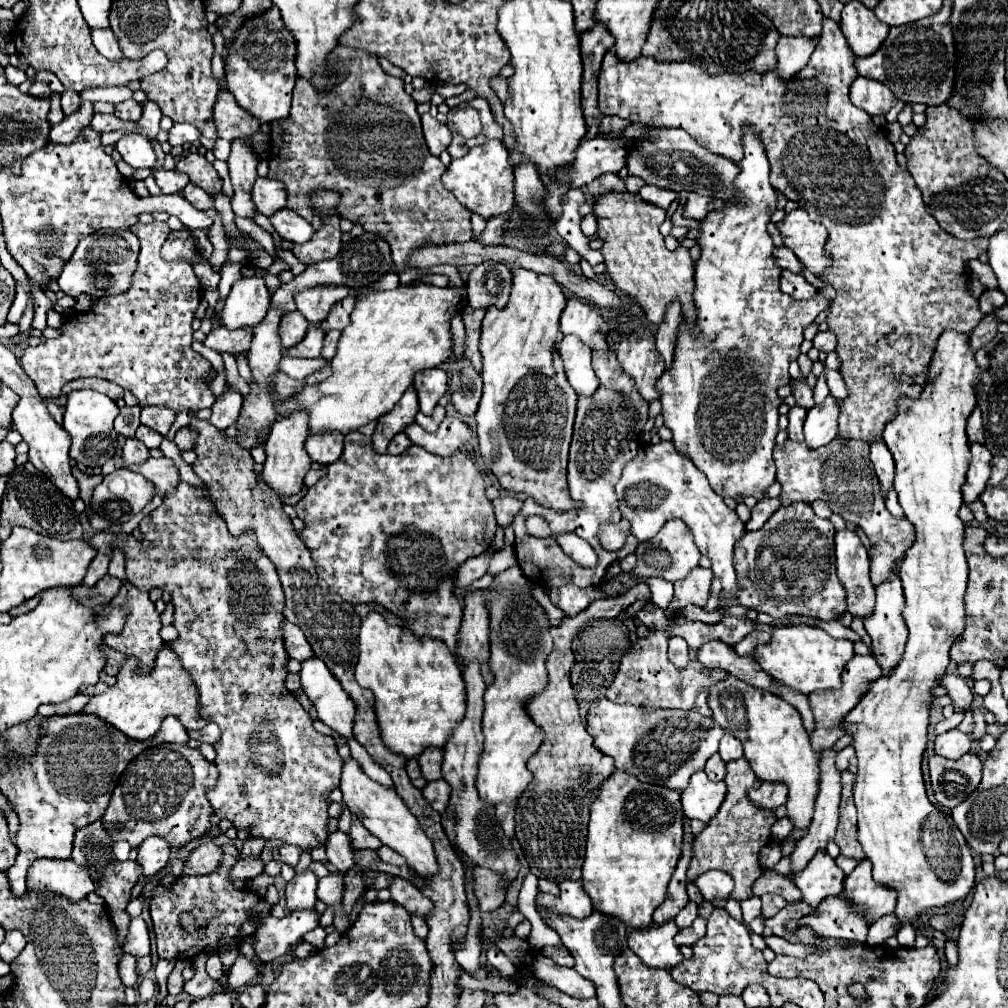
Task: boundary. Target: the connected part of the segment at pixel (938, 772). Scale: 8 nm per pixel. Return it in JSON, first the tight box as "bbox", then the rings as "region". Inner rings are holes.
{"bbox":[929,754,983,808],"region":[[[965,754],[959,760],[931,756],[929,772],[937,802],[943,808],[953,808],[979,786],[983,762],[977,758],[977,754]]]}

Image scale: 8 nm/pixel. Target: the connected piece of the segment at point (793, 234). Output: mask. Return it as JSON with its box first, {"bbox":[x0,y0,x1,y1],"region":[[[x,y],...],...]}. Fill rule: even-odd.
{"bbox":[777,208,829,276],"region":[[[797,208],[789,212],[785,220],[777,224],[777,228],[783,236],[785,246],[795,252],[801,264],[815,276],[821,276],[821,272],[829,266],[829,258],[823,250],[827,240],[825,226],[809,220],[807,212],[803,208]]]}

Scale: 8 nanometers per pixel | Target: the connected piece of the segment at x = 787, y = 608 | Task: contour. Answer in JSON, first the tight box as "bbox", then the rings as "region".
{"bbox":[733,502,847,620],"region":[[[805,502],[779,508],[761,530],[743,534],[743,538],[735,544],[733,558],[739,582],[739,604],[765,612],[773,618],[805,614],[821,620],[835,620],[847,610],[847,604],[845,588],[835,574],[833,536],[833,524],[817,518]]]}

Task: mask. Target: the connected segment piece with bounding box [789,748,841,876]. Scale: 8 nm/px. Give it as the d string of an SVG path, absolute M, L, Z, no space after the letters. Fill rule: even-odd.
M827 748L823 750L823 756L821 756L821 788L819 788L819 796L817 796L817 802L815 802L815 816L813 816L813 824L809 826L807 834L797 840L795 844L795 850L791 854L791 864L793 864L793 870L789 872L795 874L799 872L801 868L807 866L807 862L819 852L819 850L825 850L827 844L833 840L835 836L835 828L837 828L837 822L839 822L839 800L841 800L841 772L837 770L835 766L835 758L837 758L837 750L835 748Z

